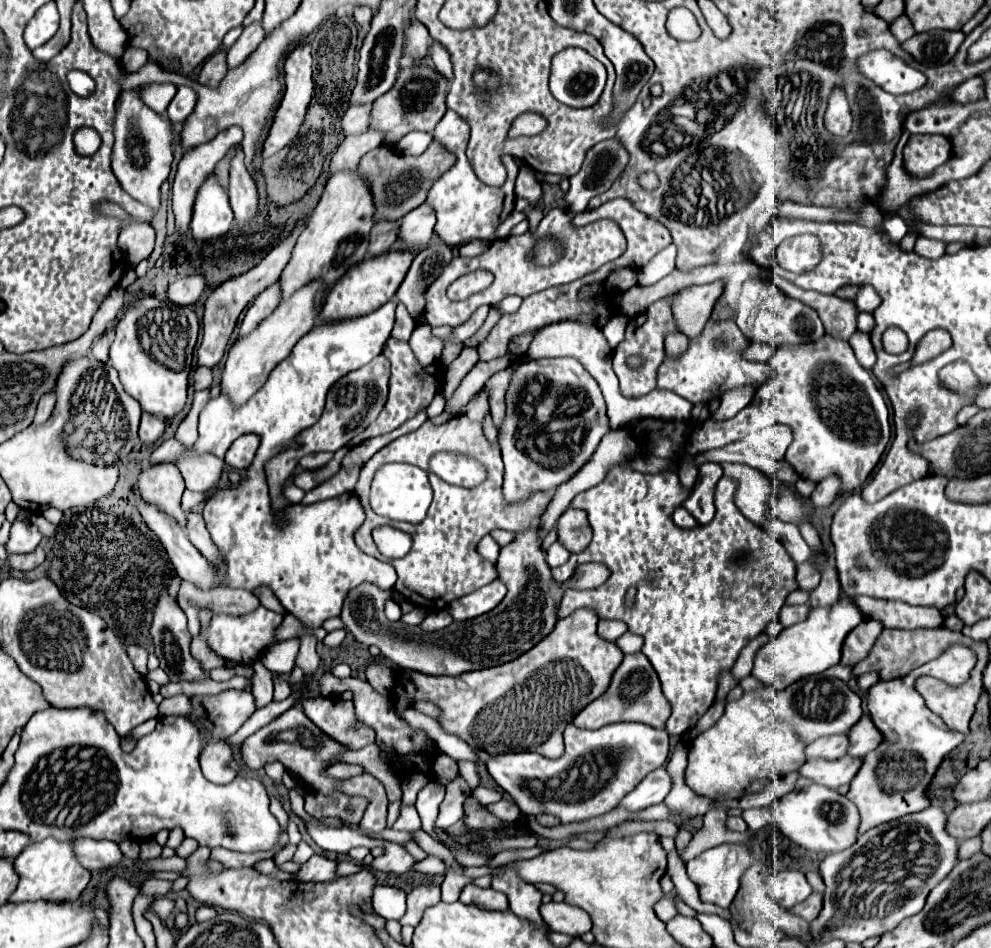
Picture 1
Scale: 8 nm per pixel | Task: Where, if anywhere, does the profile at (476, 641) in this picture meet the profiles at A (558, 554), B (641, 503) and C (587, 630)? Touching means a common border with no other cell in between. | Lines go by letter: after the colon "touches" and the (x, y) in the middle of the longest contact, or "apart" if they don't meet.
A: touches (547, 560)
B: touches (559, 603)
C: touches (479, 669)

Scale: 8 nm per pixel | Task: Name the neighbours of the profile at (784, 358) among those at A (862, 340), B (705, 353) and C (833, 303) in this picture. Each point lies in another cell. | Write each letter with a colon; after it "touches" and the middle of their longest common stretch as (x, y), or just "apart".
A: touches (857, 359)
B: touches (769, 377)
C: touches (836, 338)

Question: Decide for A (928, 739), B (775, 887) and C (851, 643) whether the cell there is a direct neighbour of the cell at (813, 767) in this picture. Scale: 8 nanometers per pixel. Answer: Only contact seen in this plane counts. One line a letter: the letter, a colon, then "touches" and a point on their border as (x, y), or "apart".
A: touches (857, 771)
B: apart
C: apart

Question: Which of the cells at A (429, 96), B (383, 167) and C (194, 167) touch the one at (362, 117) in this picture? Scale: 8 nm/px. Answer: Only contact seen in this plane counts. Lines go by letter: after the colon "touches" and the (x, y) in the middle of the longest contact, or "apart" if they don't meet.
A: touches (370, 115)
B: apart
C: apart

